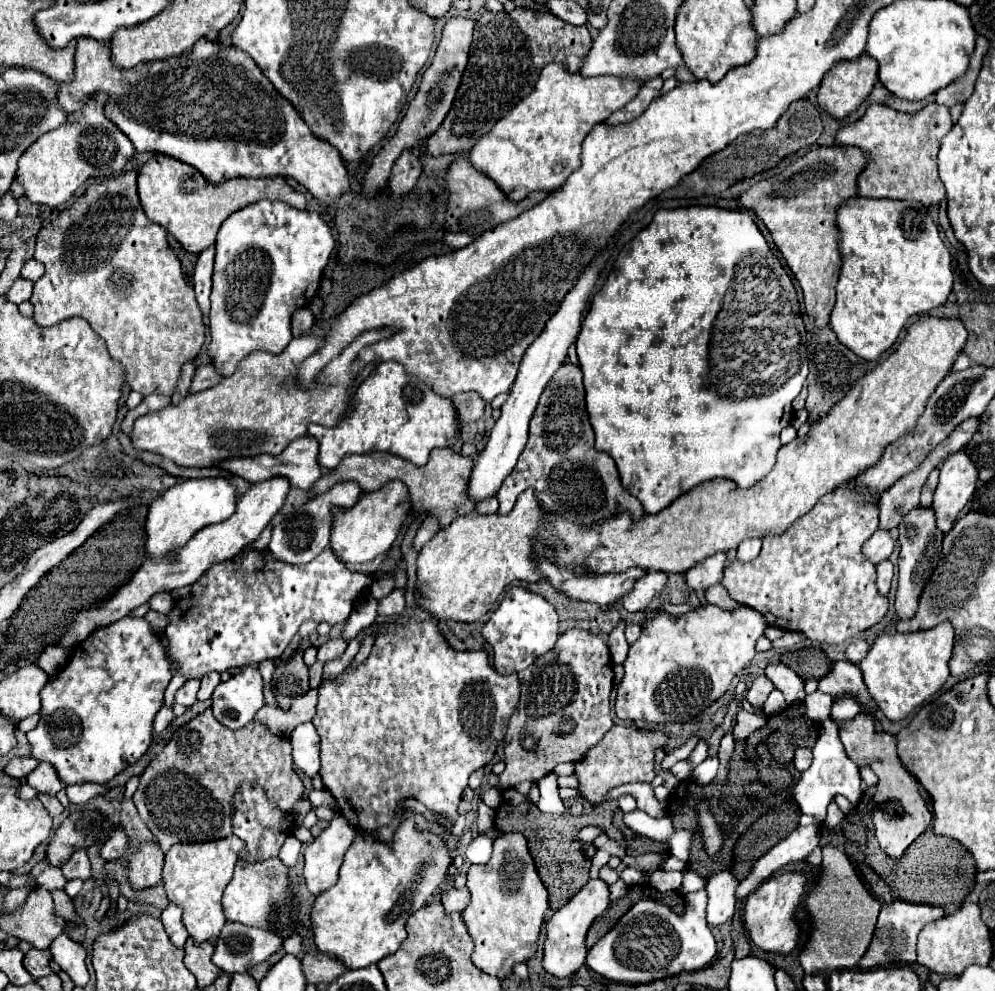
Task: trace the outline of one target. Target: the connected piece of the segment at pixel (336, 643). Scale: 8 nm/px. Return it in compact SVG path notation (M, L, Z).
M337 638L337 640L327 640L327 642L323 642L323 644L319 646L317 660L323 662L323 664L329 662L329 660L335 660L335 658L339 658L339 656L345 652L345 648L347 648L347 642L341 640L341 638Z

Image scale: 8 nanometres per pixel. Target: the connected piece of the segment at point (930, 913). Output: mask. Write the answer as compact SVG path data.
M895 900L893 904L883 906L879 920L877 920L873 940L865 956L859 960L859 968L873 968L873 966L883 966L883 964L893 964L893 962L913 964L917 960L917 934L921 932L925 924L937 918L943 918L943 916L945 916L943 908L927 906L927 904L911 904L911 902Z

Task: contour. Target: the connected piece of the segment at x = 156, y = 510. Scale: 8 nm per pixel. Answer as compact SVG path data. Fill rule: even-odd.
M197 478L197 480L183 480L171 486L161 498L153 500L147 514L147 552L153 558L167 556L173 548L185 544L195 532L209 524L217 524L227 520L235 512L235 486L223 478Z

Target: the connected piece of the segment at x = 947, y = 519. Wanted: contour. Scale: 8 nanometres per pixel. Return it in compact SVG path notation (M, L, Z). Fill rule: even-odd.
M959 450L951 454L943 466L939 476L939 486L933 496L933 510L937 518L937 528L947 534L953 528L963 506L969 502L977 484L977 468L969 460L969 456Z

